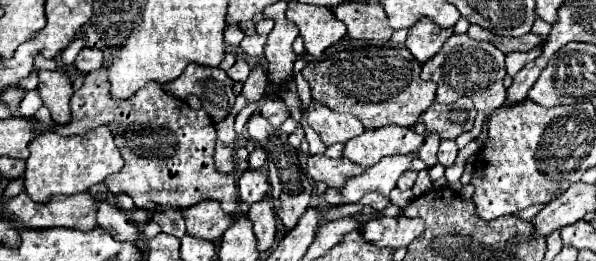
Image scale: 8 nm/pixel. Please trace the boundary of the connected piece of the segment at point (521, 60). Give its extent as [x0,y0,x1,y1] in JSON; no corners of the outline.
[505,46,542,76]

